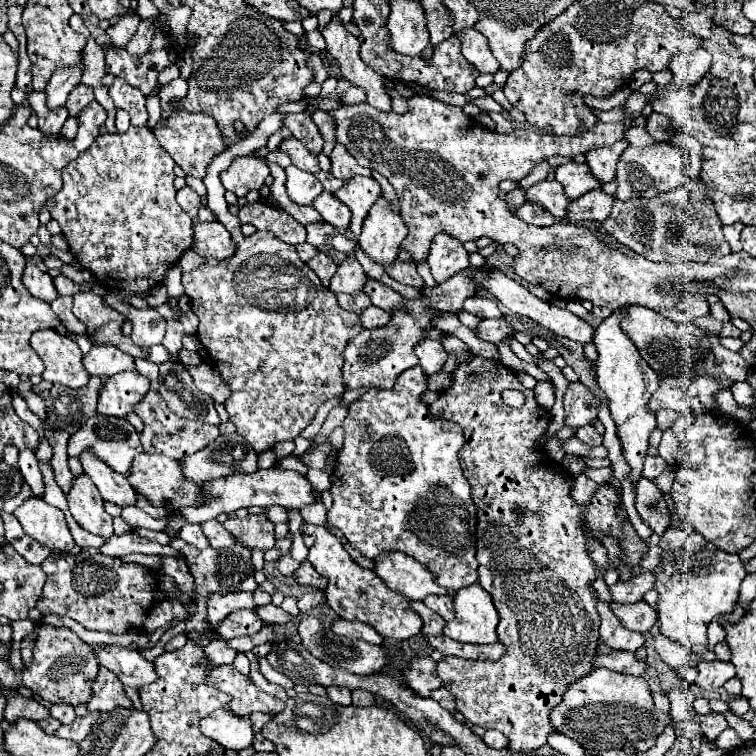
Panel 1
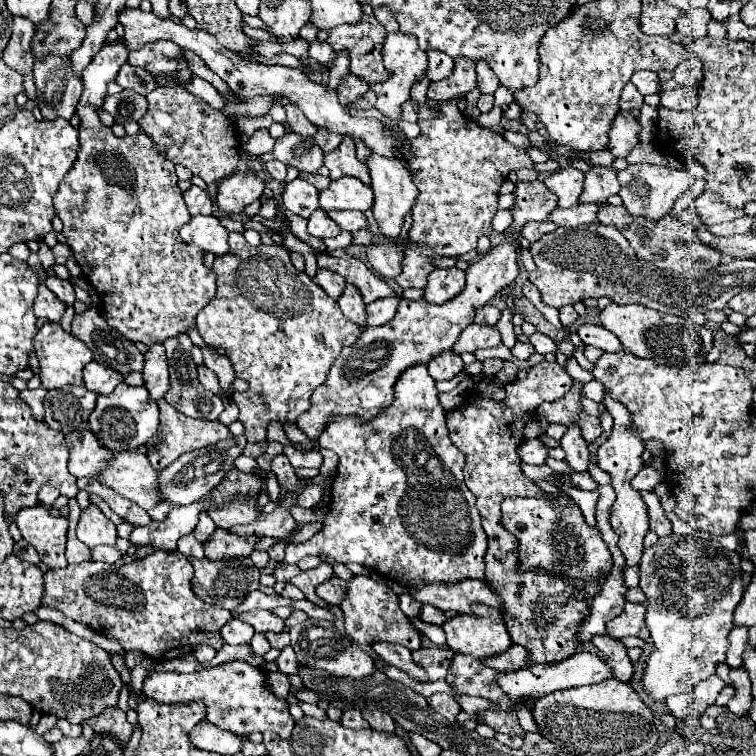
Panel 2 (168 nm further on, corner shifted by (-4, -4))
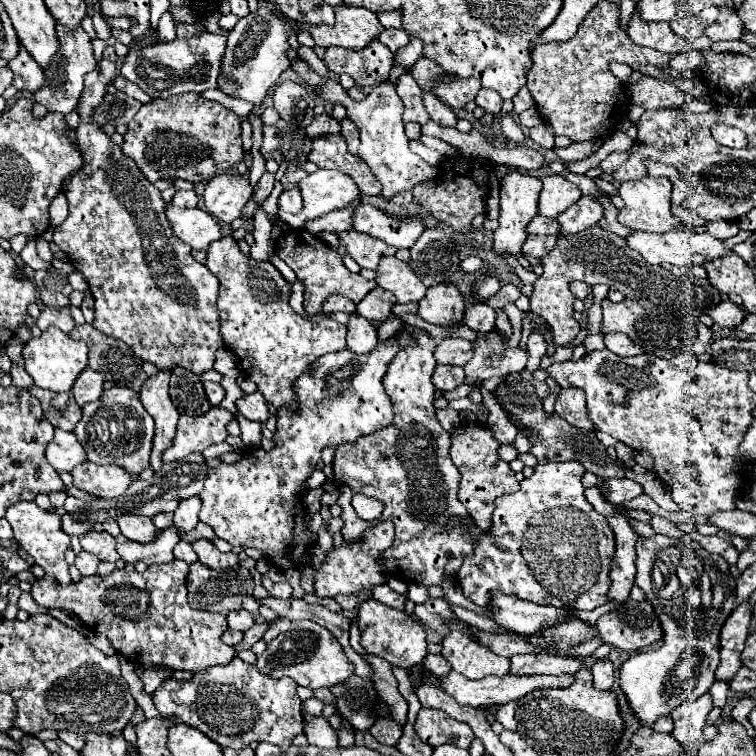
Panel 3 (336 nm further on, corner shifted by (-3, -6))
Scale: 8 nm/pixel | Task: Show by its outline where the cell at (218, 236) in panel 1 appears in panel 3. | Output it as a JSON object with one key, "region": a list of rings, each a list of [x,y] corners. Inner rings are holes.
{"region":[[[169,204],[167,218],[173,222],[175,236],[195,250],[207,250],[211,242],[221,238],[221,228],[217,220],[201,208],[183,210]]]}

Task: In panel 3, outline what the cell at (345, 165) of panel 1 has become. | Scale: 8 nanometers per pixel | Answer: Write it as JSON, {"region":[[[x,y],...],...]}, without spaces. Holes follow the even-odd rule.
{"region":[[[341,134],[315,138],[309,160],[315,162],[319,168],[339,170],[351,176],[359,186],[361,194],[367,194],[367,196],[379,194],[379,184],[375,184],[375,176],[371,176],[371,170],[367,168],[367,164],[363,164],[363,160],[359,160],[359,156],[353,156],[347,150],[347,144]]]}

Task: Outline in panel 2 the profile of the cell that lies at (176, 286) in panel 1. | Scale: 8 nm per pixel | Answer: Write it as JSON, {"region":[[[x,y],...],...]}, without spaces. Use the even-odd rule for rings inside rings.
{"region":[[[182,334],[178,338],[172,338],[172,340],[166,340],[164,342],[164,348],[166,348],[166,356],[168,356],[168,370],[170,370],[170,390],[168,394],[164,396],[168,404],[172,404],[178,412],[190,416],[190,418],[202,418],[202,420],[218,420],[218,416],[222,414],[224,406],[222,406],[222,400],[220,396],[216,396],[214,392],[206,390],[200,382],[198,382],[198,374],[196,374],[196,364],[190,356],[190,350],[192,350],[192,340]]]}

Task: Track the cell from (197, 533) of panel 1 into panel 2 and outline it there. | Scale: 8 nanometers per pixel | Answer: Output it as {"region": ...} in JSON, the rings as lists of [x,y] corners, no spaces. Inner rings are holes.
{"region":[[[186,534],[184,538],[178,540],[178,552],[184,552],[186,556],[194,556],[194,558],[204,558],[202,542],[198,542],[192,534]]]}

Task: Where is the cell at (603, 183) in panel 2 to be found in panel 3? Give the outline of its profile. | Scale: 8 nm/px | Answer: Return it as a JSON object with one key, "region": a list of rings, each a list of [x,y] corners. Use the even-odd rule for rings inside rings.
{"region":[[[581,196],[571,204],[557,220],[561,222],[563,234],[575,234],[589,226],[595,226],[603,216],[603,204],[599,196]]]}

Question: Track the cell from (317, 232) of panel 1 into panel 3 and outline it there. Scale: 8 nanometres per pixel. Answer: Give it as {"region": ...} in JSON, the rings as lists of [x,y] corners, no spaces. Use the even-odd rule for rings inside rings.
{"region":[[[351,204],[351,208],[343,208],[339,212],[329,212],[325,216],[313,218],[305,224],[305,230],[313,236],[323,234],[323,232],[343,232],[347,228],[351,228],[351,218],[353,218],[353,210],[359,204]]]}

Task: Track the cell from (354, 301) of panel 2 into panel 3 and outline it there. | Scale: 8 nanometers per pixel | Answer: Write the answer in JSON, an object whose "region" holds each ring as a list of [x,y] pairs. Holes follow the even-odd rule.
{"region":[[[351,314],[349,322],[347,322],[347,348],[355,354],[365,354],[371,352],[371,348],[375,348],[377,344],[377,328],[371,326],[371,322],[367,322],[363,316],[359,314]]]}

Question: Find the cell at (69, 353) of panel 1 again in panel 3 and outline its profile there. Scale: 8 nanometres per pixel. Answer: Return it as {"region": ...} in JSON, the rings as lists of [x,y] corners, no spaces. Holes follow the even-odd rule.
{"region":[[[51,326],[41,332],[41,336],[31,338],[23,348],[25,370],[35,380],[35,386],[53,392],[67,392],[73,388],[77,376],[87,368],[87,344],[73,340],[69,334]]]}

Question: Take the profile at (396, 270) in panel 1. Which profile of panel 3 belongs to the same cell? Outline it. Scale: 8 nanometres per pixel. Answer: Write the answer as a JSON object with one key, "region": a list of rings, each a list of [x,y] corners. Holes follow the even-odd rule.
{"region":[[[355,230],[341,232],[339,238],[341,238],[341,244],[347,248],[347,252],[355,258],[355,262],[361,268],[377,270],[383,256],[395,256],[397,254],[397,248],[385,244],[383,240],[363,236],[363,234],[355,232]]]}

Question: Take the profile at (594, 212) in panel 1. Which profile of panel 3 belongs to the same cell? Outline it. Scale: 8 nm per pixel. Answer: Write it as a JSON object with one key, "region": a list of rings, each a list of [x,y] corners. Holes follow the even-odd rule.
{"region":[[[535,216],[535,220],[531,220],[531,224],[527,226],[529,234],[553,234],[557,236],[561,230],[561,224],[557,222],[557,218],[547,218],[547,216]]]}

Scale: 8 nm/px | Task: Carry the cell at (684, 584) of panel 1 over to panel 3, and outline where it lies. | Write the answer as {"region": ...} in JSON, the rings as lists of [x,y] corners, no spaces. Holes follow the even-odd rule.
{"region":[[[657,534],[653,538],[641,536],[637,542],[635,582],[645,592],[647,602],[651,602],[657,614],[663,632],[663,646],[631,654],[631,658],[627,658],[619,670],[619,682],[639,720],[645,726],[653,726],[659,716],[667,716],[685,700],[697,700],[713,686],[715,670],[719,668],[719,632],[735,608],[735,578],[729,570],[729,562],[723,556],[711,554],[701,546],[693,546],[691,542],[687,544],[681,538],[675,540]]]}

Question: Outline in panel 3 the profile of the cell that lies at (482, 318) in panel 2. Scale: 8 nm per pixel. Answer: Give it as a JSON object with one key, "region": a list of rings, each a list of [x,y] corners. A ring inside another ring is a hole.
{"region":[[[475,304],[465,310],[465,324],[477,332],[495,330],[495,310],[489,304]]]}

